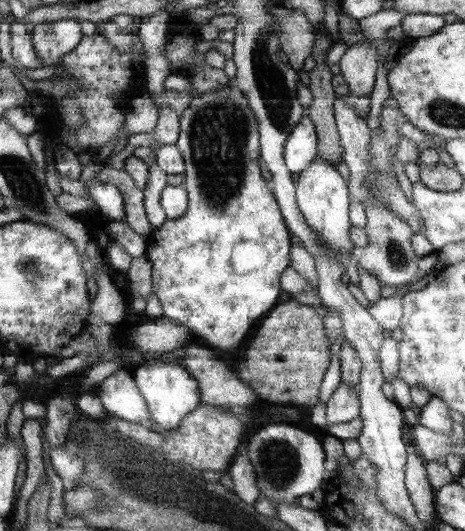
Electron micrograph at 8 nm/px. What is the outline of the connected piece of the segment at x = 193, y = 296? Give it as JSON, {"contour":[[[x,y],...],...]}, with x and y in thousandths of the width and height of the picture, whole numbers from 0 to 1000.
{"contour":[[[501,149],[495,160],[486,160],[477,168],[460,168],[460,171],[434,175],[411,186],[409,198],[389,213],[385,232],[387,245],[376,275],[391,286],[400,303],[394,350],[402,360],[404,386],[391,409],[376,414],[361,412],[318,446],[316,486],[329,503],[325,514],[329,550],[351,578],[353,595],[406,616],[413,631],[443,642],[443,650],[452,650],[452,655],[465,653],[477,661],[512,665],[520,653],[520,642],[533,638],[533,631],[544,627],[546,614],[553,614],[557,605],[572,597],[572,591],[598,571],[598,556],[606,548],[604,537],[598,537],[598,525],[606,522],[606,510],[615,508],[615,503],[624,503],[624,488],[619,488],[624,429],[615,427],[615,414],[606,412],[606,394],[600,390],[589,362],[576,356],[576,345],[559,326],[557,230],[548,211],[533,196],[531,183],[503,160]]]}

